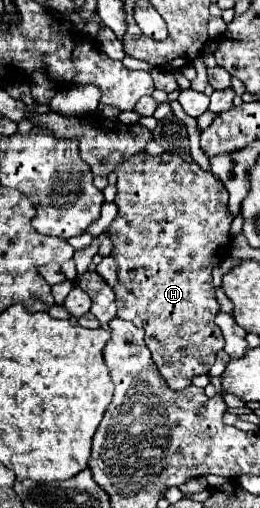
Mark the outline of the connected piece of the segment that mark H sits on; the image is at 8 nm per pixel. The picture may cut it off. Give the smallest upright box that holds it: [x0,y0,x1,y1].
[108,152,234,390]

